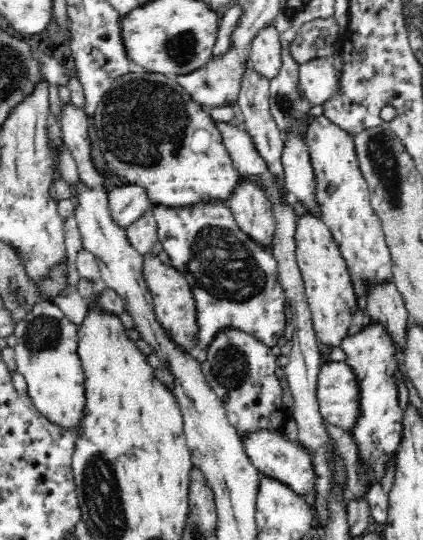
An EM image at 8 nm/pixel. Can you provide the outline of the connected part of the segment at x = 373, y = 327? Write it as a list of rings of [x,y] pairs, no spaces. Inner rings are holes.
[[[373,321],[362,326],[358,333],[345,337],[340,347],[346,355],[345,361],[355,370],[362,389],[362,417],[350,433],[360,448],[358,460],[371,458],[371,470],[377,481],[384,463],[395,455],[402,439],[404,409],[399,401],[399,381],[395,376],[401,348],[383,322]]]

